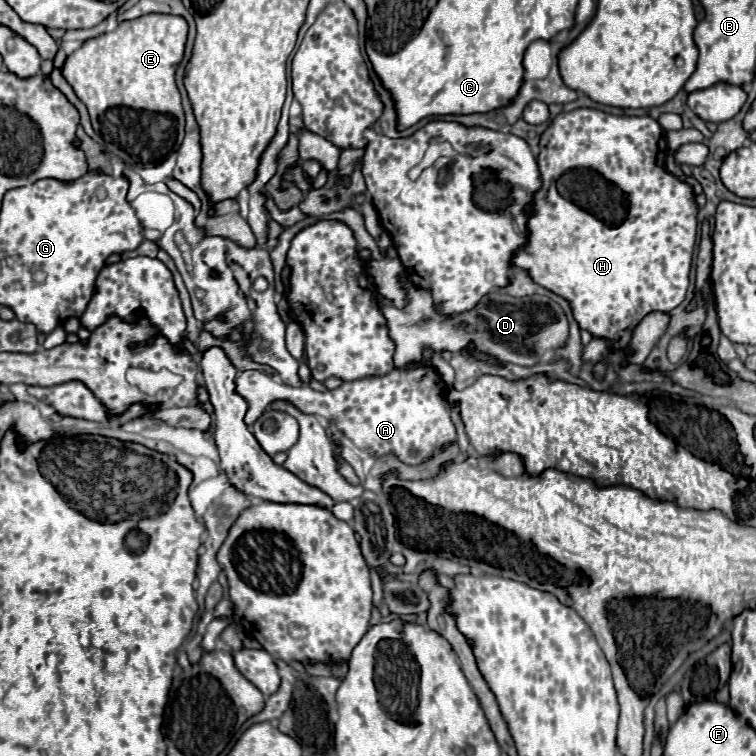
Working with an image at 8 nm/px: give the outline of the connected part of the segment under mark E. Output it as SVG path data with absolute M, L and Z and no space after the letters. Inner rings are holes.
M146 14L128 22L120 22L114 32L86 40L74 54L68 56L62 74L74 88L76 96L86 104L94 130L104 138L106 150L120 156L130 168L156 166L176 152L184 138L184 110L180 92L174 82L176 68L184 54L188 22L174 14Z

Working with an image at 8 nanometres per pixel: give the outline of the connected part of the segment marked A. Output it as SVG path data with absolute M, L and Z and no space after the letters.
M424 364L394 368L386 376L344 382L340 388L330 392L316 392L308 384L302 388L292 388L288 384L280 386L280 382L274 382L272 376L260 370L238 372L234 382L238 394L248 402L244 418L246 426L252 426L274 400L286 400L304 414L318 414L334 422L334 426L342 430L344 436L348 436L360 450L372 456L394 452L406 464L422 462L436 448L456 438L446 398L442 396L442 380L434 368Z

